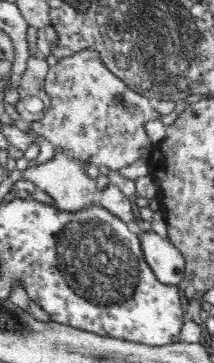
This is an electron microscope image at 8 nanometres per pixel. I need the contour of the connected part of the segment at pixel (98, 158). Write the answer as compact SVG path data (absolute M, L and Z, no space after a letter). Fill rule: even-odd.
M85 48L77 53L59 58L57 63L48 69L44 88L50 98L50 106L45 110L42 119L35 118L33 122L29 123L31 129L55 147L69 151L73 157L80 159L85 164L90 163L105 171L117 172L117 169L133 165L153 145L149 135L145 132L145 123L160 119L162 115L153 109L151 99L136 92L120 76L116 76L113 70L103 63L97 50Z

